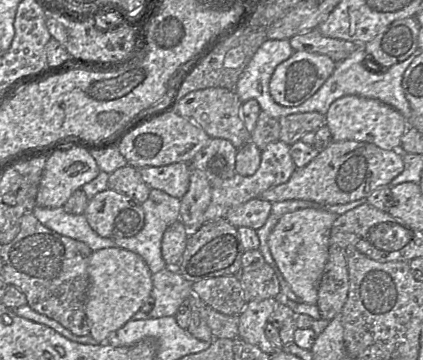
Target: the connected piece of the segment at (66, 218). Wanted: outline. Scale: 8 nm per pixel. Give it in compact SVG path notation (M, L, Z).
M36 206L33 214L44 226L56 233L86 243L92 250L115 247L115 240L101 237L87 221L85 214L69 214L63 207Z

